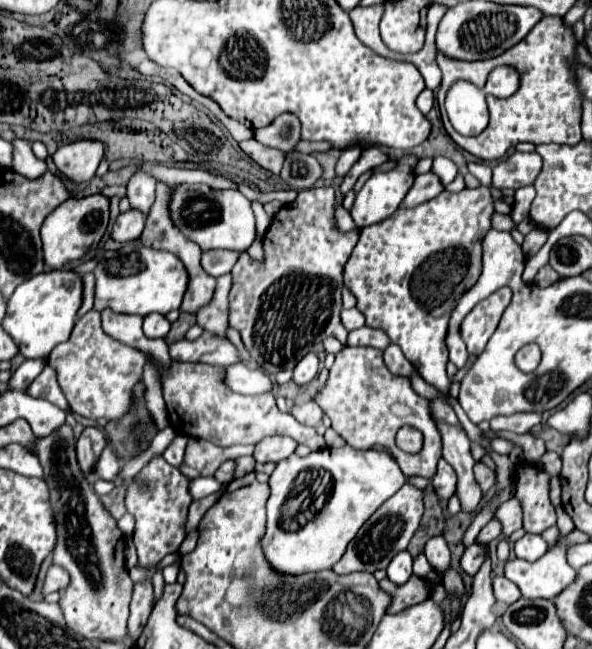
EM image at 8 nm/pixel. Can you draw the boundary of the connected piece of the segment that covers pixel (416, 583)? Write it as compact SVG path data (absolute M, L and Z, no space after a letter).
M411 575L409 583L403 583L401 587L393 585L389 577L385 577L379 585L381 585L383 591L387 591L393 597L393 601L389 605L389 611L403 611L403 609L407 609L411 605L417 605L417 603L425 601L429 597L429 593L431 593L425 579L421 579L417 575Z

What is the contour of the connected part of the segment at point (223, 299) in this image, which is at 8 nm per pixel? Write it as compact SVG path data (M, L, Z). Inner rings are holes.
M231 273L217 277L217 289L213 301L197 313L197 325L205 331L213 331L213 335L227 339L229 329L229 289L231 289Z

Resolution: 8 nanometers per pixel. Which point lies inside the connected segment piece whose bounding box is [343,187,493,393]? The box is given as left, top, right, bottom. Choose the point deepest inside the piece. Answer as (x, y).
(407, 272)

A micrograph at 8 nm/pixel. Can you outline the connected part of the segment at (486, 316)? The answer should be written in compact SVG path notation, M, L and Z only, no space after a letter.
M503 287L495 291L485 301L477 303L473 311L461 323L461 337L469 349L469 353L481 353L489 337L493 335L501 313L511 301L511 289Z

